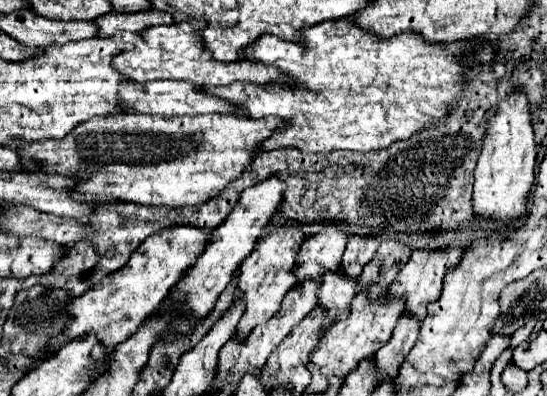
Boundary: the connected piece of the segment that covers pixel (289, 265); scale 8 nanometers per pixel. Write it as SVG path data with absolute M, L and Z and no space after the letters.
M284 221L282 225L274 225L274 229L258 241L258 245L254 247L254 251L242 261L240 265L240 279L238 279L238 289L244 293L244 301L246 301L246 309L244 315L238 323L236 329L236 337L244 339L250 335L250 331L262 323L268 321L282 303L282 297L296 287L298 277L294 277L294 265L296 265L296 255L300 245L306 241L306 235L302 231L302 223L290 223Z

